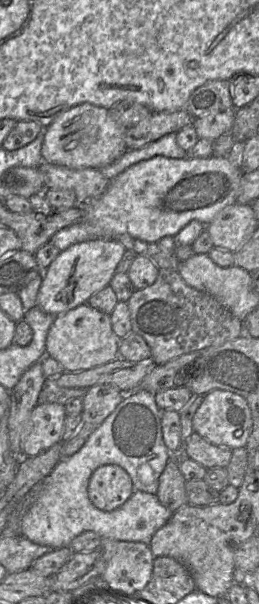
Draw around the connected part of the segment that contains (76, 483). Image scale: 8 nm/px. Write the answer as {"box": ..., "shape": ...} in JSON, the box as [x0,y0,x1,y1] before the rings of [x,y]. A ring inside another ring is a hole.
{"box":[20,389,174,549],"shape":[[[136,389],[125,393],[123,400],[102,424],[92,431],[83,446],[70,457],[62,458],[50,474],[42,480],[35,499],[22,514],[20,534],[36,544],[55,549],[68,547],[75,537],[86,531],[95,532],[102,539],[143,542],[149,545],[153,535],[166,524],[174,513],[163,506],[156,495],[160,475],[173,455],[163,441],[162,411],[156,404],[154,393],[150,391]],[[106,464],[116,464],[125,469],[135,488],[127,501],[112,511],[96,508],[91,503],[87,492],[91,474],[99,466]]]}

